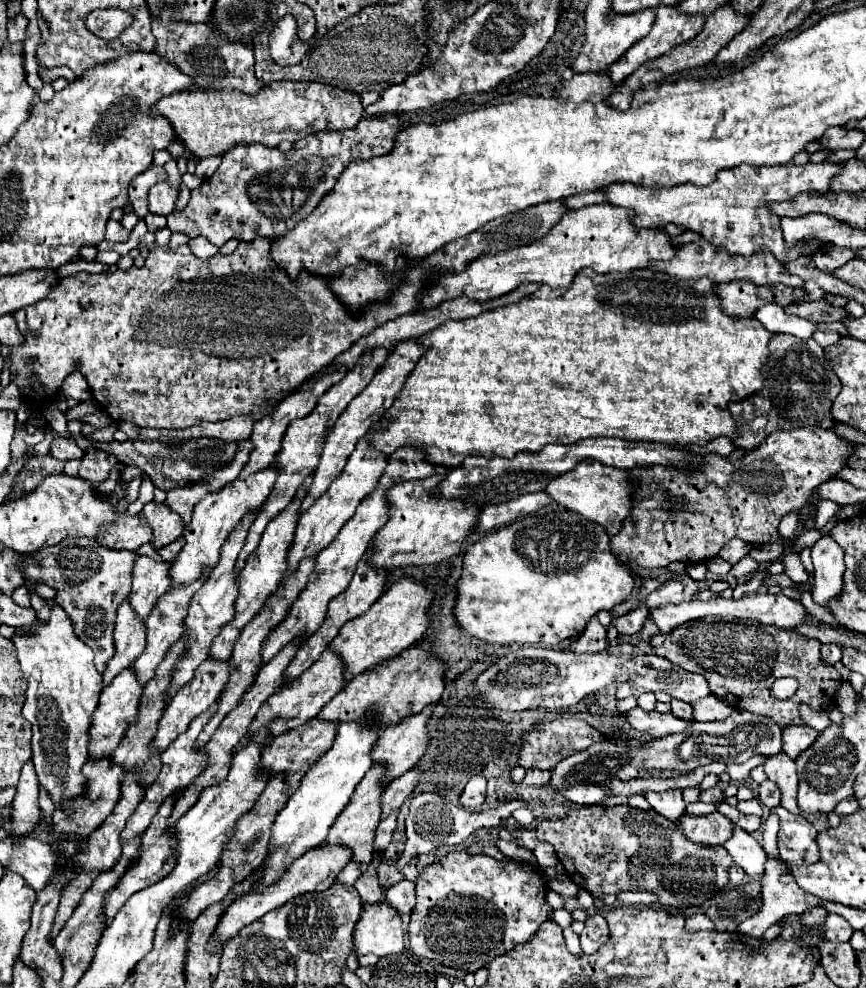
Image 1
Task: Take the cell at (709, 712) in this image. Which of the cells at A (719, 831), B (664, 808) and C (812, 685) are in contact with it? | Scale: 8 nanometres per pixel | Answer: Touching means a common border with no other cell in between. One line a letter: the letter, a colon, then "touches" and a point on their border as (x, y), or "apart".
A: apart
B: apart
C: touches (723, 700)

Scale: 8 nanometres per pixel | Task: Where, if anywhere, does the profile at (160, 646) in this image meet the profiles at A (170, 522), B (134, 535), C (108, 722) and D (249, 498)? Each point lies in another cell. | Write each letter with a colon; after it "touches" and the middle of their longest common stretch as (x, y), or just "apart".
A: apart
B: apart
C: touches (136, 676)
D: touches (186, 584)

